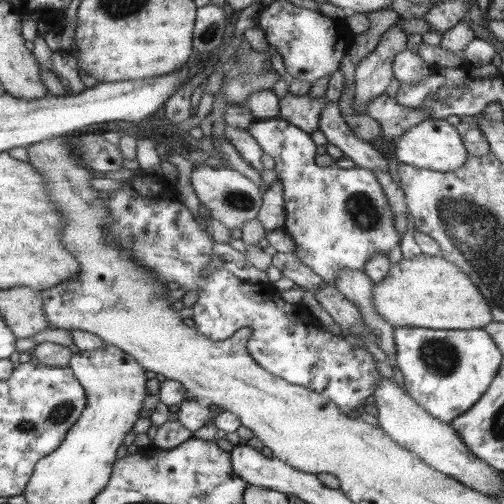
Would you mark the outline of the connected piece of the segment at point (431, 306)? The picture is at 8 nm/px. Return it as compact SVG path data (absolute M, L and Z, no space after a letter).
M420 253L391 265L387 278L373 282L375 309L392 326L472 330L488 327L494 321L491 305L471 277L440 256Z

